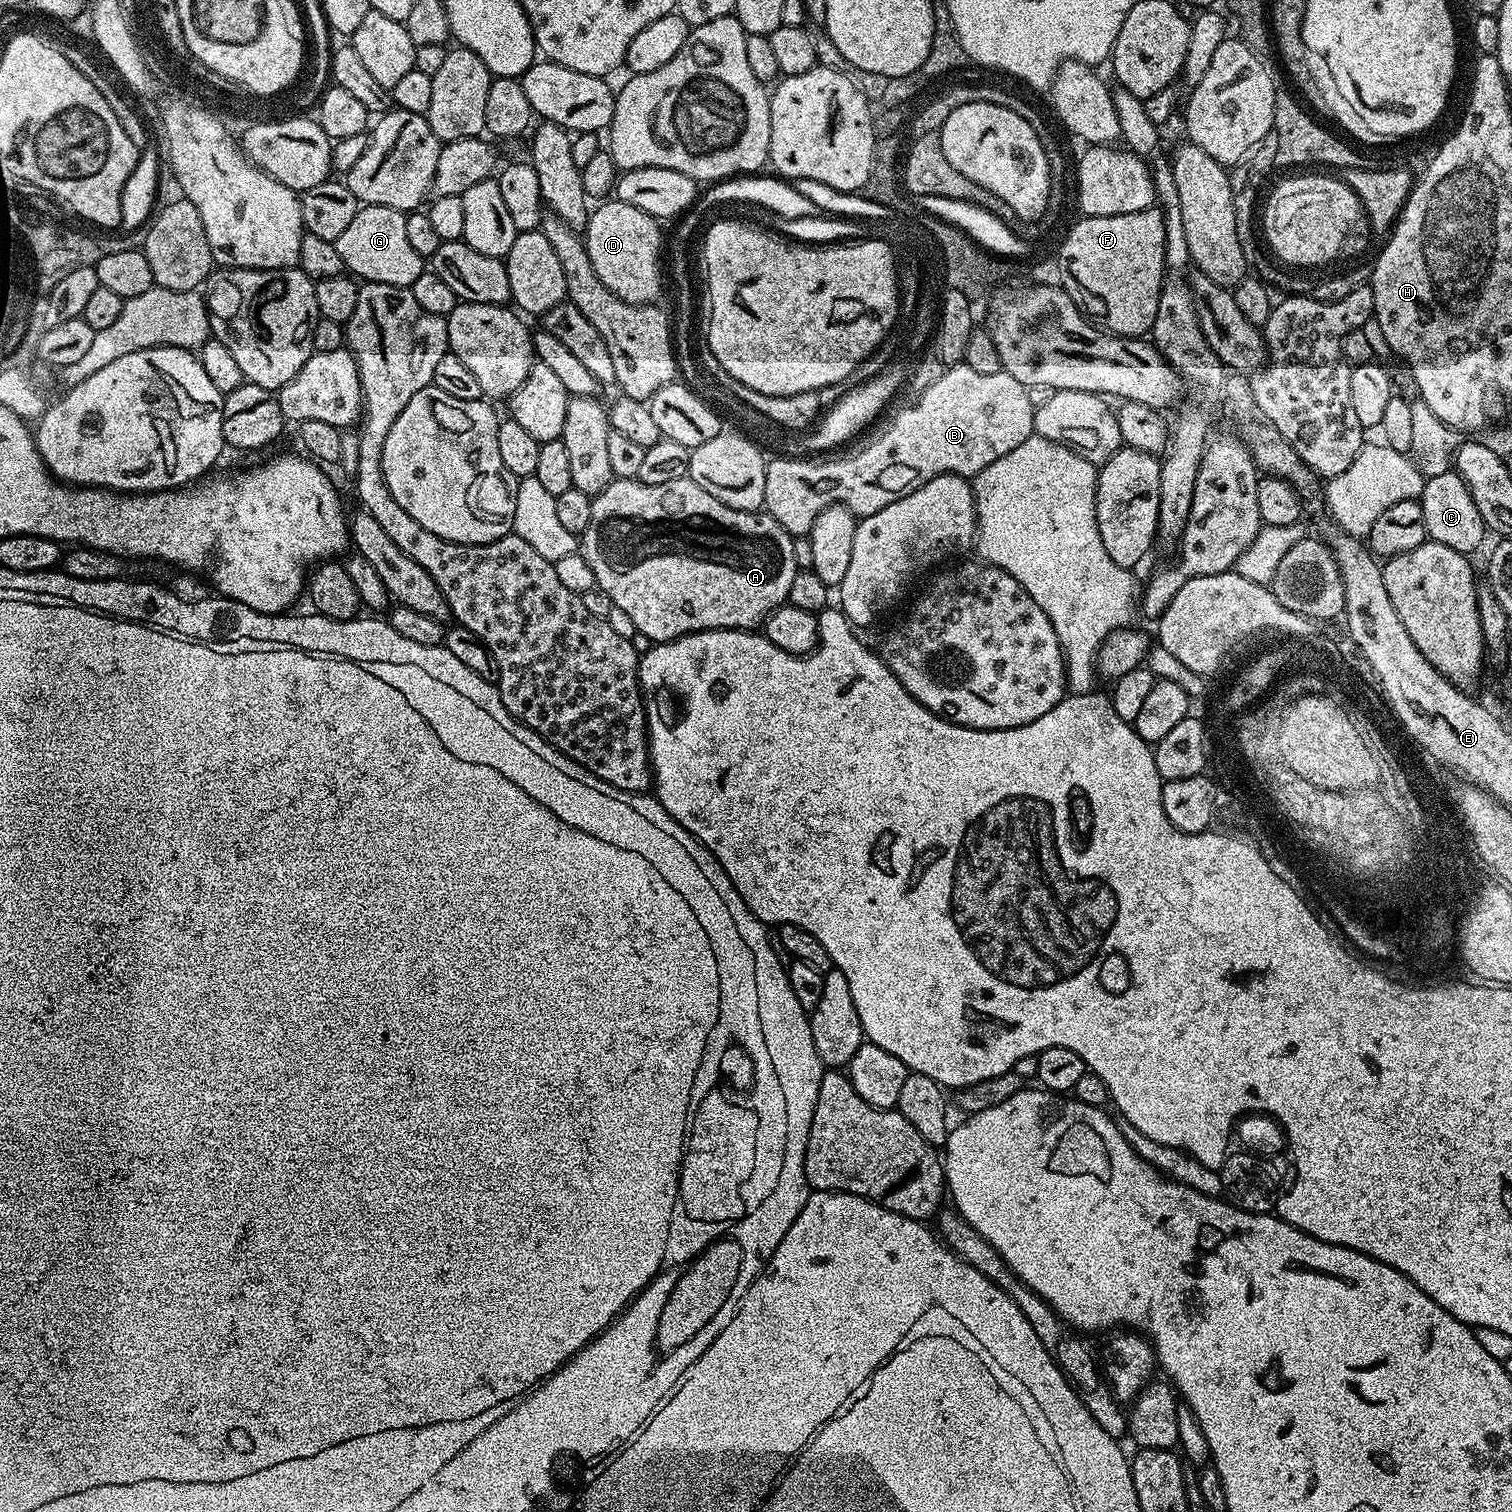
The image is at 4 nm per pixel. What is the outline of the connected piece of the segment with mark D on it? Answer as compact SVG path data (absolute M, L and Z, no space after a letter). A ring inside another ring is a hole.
M615 198L597 204L591 209L582 235L598 278L614 295L631 304L659 301L661 221Z

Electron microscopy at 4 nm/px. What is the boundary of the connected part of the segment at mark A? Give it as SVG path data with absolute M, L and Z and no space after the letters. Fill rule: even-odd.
M613 479L610 486L606 486L606 490L602 490L597 496L591 497L592 505L590 506L590 522L586 526L582 535L582 556L584 552L584 560L588 563L588 568L592 571L592 576L596 579L596 584L602 591L608 595L608 600L648 639L648 642L663 642L665 640L677 640L679 636L685 636L691 632L703 632L705 628L743 628L745 630L756 630L763 625L768 619L768 615L781 604L785 603L790 590L790 582L794 582L798 571L794 560L794 538L786 531L780 523L778 523L769 512L761 510L758 512L747 512L746 510L734 510L734 506L726 506L726 502L718 502L718 498L714 498L714 494L706 494L706 490L702 490L702 486L698 486L693 480L683 479L674 482L662 482L661 484L644 484L641 480L617 480Z

